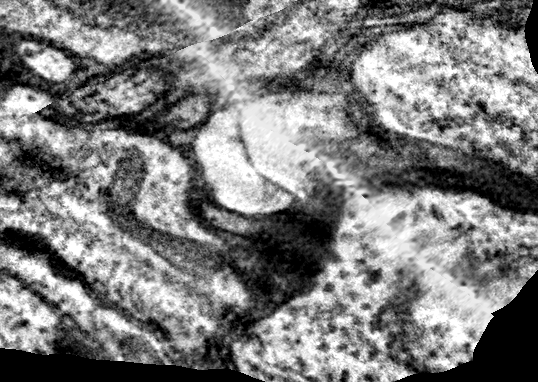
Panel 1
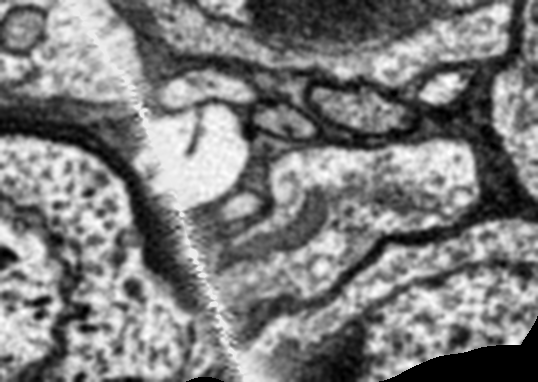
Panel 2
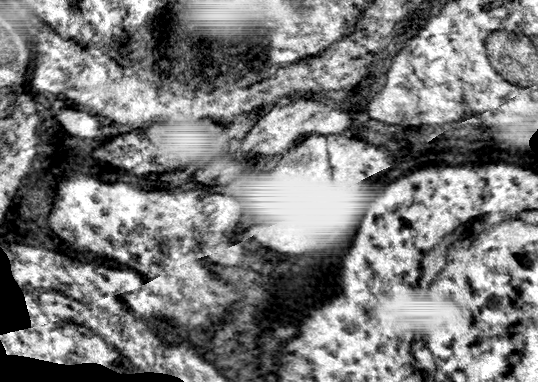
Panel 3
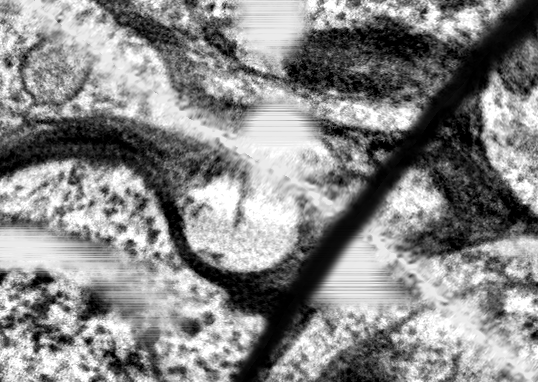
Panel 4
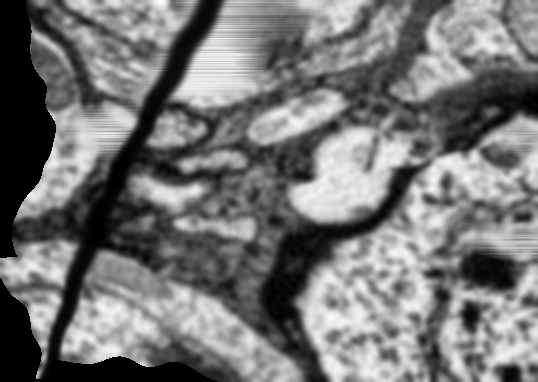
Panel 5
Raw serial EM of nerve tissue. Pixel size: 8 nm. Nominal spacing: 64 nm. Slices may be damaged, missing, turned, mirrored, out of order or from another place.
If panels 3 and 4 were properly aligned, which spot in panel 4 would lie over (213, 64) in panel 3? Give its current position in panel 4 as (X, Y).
(339, 78)

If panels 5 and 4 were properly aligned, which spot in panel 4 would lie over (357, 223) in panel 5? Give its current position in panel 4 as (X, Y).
(211, 266)

